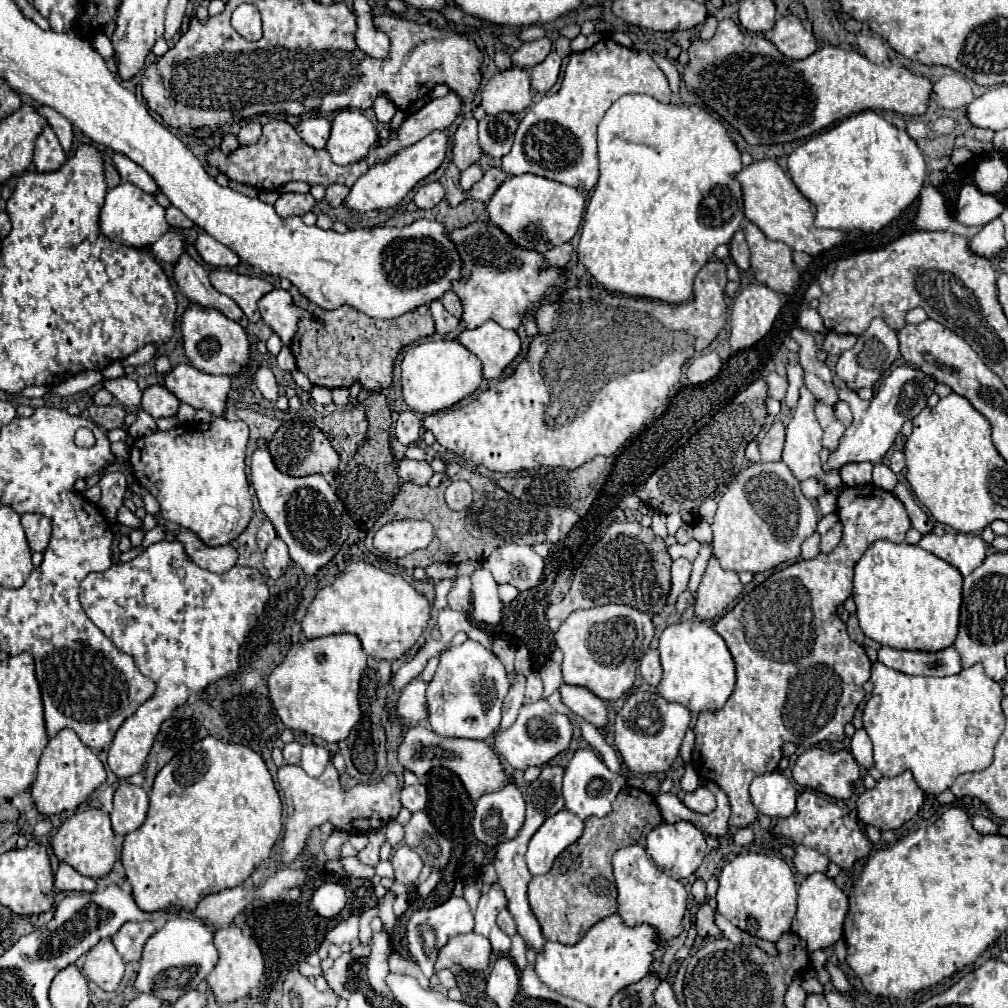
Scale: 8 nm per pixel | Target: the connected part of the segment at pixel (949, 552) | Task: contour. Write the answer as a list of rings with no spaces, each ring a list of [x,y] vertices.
[[[949,532],[943,536],[925,534],[919,546],[947,564],[955,566],[963,576],[969,576],[985,560],[985,542],[975,534]]]

